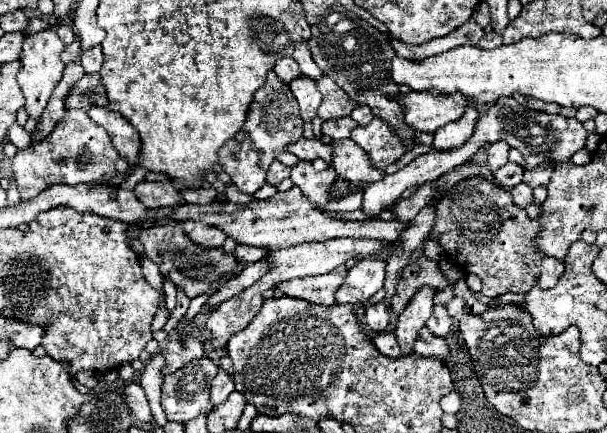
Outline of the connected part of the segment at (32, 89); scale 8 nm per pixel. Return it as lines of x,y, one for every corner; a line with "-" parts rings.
47,29
47,31
39,31
39,33
33,33
33,35
27,35
25,41
23,41
23,55
21,55
21,63
23,63
23,69
19,71
17,75
17,81
25,93
25,99
27,99
27,113
29,117
33,119
39,119
55,85
61,81
63,77
63,61
61,61
61,53
65,49
65,43
57,37
57,33
53,29

